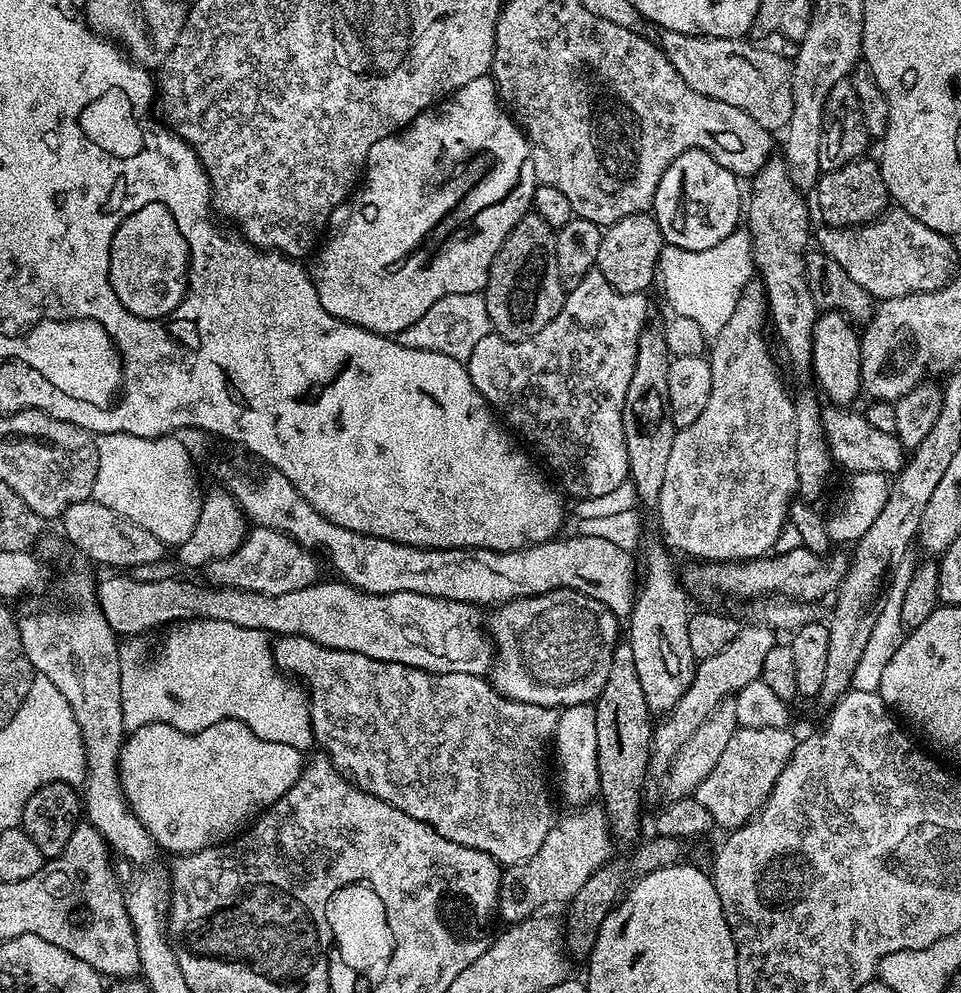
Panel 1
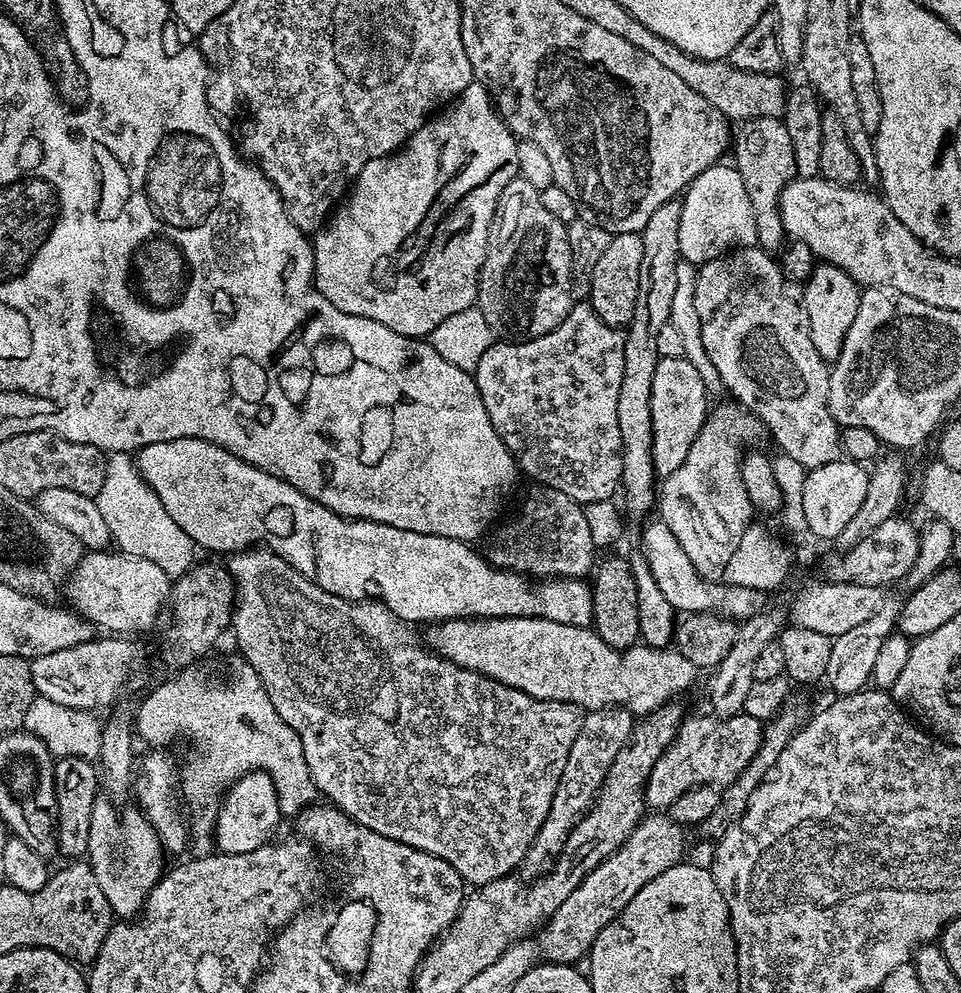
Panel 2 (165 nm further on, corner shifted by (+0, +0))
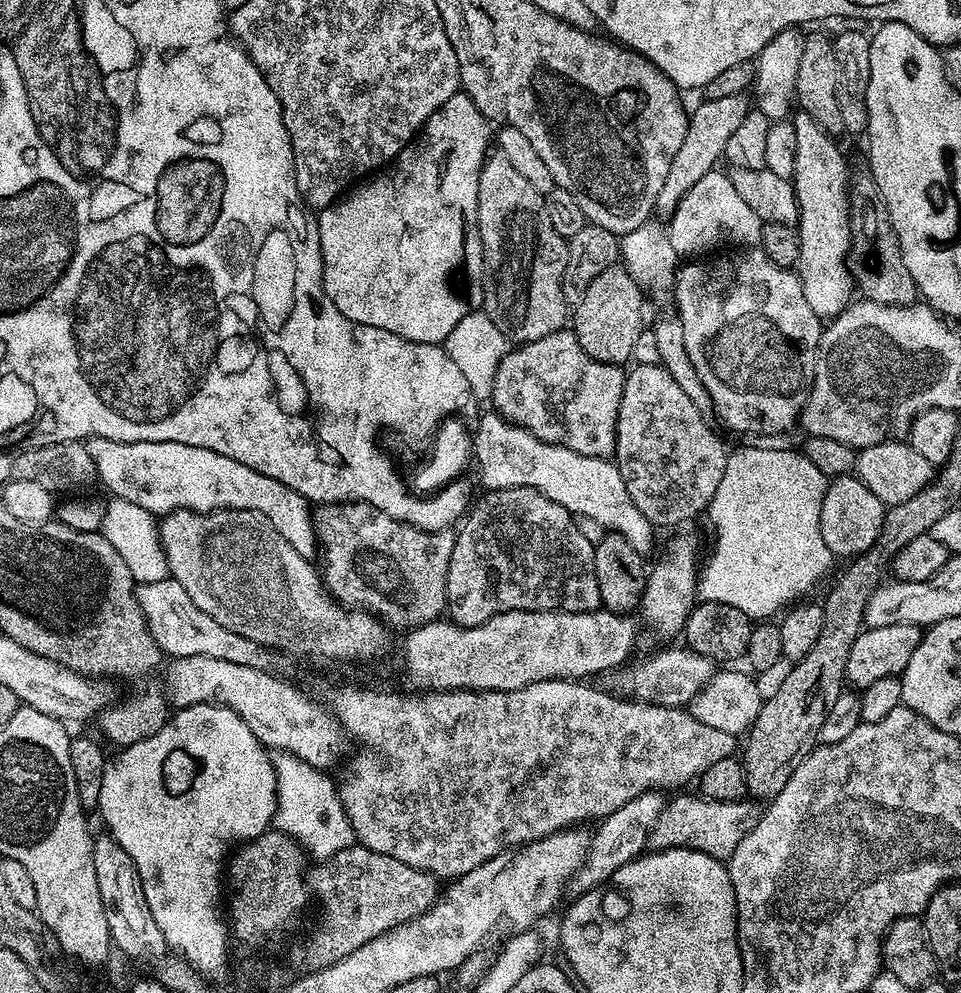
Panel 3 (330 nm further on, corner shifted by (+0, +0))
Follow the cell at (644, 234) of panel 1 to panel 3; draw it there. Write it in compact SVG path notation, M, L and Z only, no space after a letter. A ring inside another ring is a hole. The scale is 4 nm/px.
M612 265L598 274L582 300L574 306L570 318L572 331L582 350L596 361L625 365L633 357L634 346L646 324L642 296L644 298L643 289L622 265Z

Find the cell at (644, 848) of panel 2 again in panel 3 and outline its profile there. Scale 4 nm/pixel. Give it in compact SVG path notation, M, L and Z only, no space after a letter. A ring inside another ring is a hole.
M699 794L676 796L673 800L669 799L666 807L658 814L652 832L648 835L647 847L652 850L689 848L726 862L734 850L738 850L738 842L742 842L742 838L746 838L746 834L758 826L761 811L761 805L751 798L738 802L718 802Z

